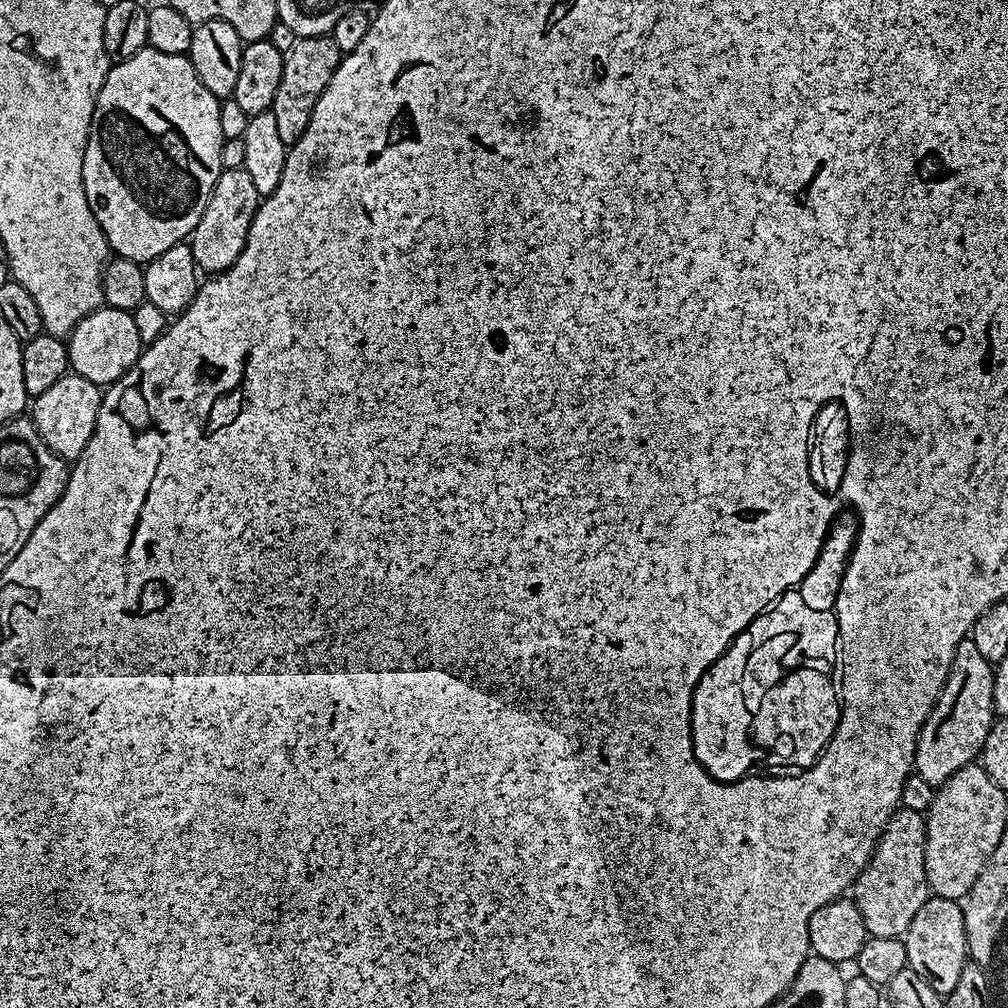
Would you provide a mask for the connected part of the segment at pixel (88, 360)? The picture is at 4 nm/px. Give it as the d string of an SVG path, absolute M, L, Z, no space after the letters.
M101 306L95 308L78 326L74 326L67 337L68 363L75 375L90 382L107 386L113 384L122 374L126 374L138 362L142 345L138 338L138 326L134 323L132 313Z

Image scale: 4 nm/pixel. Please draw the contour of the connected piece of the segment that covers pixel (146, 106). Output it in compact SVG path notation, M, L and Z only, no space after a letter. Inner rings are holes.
M147 47L138 50L138 54L134 54L134 58L117 60L109 67L106 82L102 82L102 90L98 90L98 98L90 122L84 161L82 162L82 182L84 183L86 202L98 222L98 226L102 226L102 234L106 238L109 249L116 256L130 258L135 264L141 266L149 264L154 258L158 258L158 254L166 254L166 250L170 250L170 246L185 243L191 237L192 231L198 226L198 222L202 222L202 214L206 210L206 202L210 202L214 182L218 182L224 168L222 146L225 138L222 134L222 122L220 121L221 103L221 97L210 94L210 90L206 90L202 78L198 78L198 70L194 70L191 60L182 54L162 54L162 50Z

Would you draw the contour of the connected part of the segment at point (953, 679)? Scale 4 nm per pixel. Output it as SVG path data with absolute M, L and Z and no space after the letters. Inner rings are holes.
M971 638L958 642L954 660L938 702L930 710L916 743L915 775L926 778L933 786L945 784L950 774L958 774L962 766L973 763L984 749L986 734L990 734L994 723L994 665L982 658Z

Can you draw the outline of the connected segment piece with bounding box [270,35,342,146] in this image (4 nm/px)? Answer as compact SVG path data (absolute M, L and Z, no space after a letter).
M331 35L299 37L294 42L294 50L284 53L282 82L278 82L278 91L274 94L270 111L278 126L278 138L282 138L285 146L298 142L306 130L310 114L318 98L322 98L322 90L326 90L330 78L334 78L334 70L338 70L341 59L342 54Z

